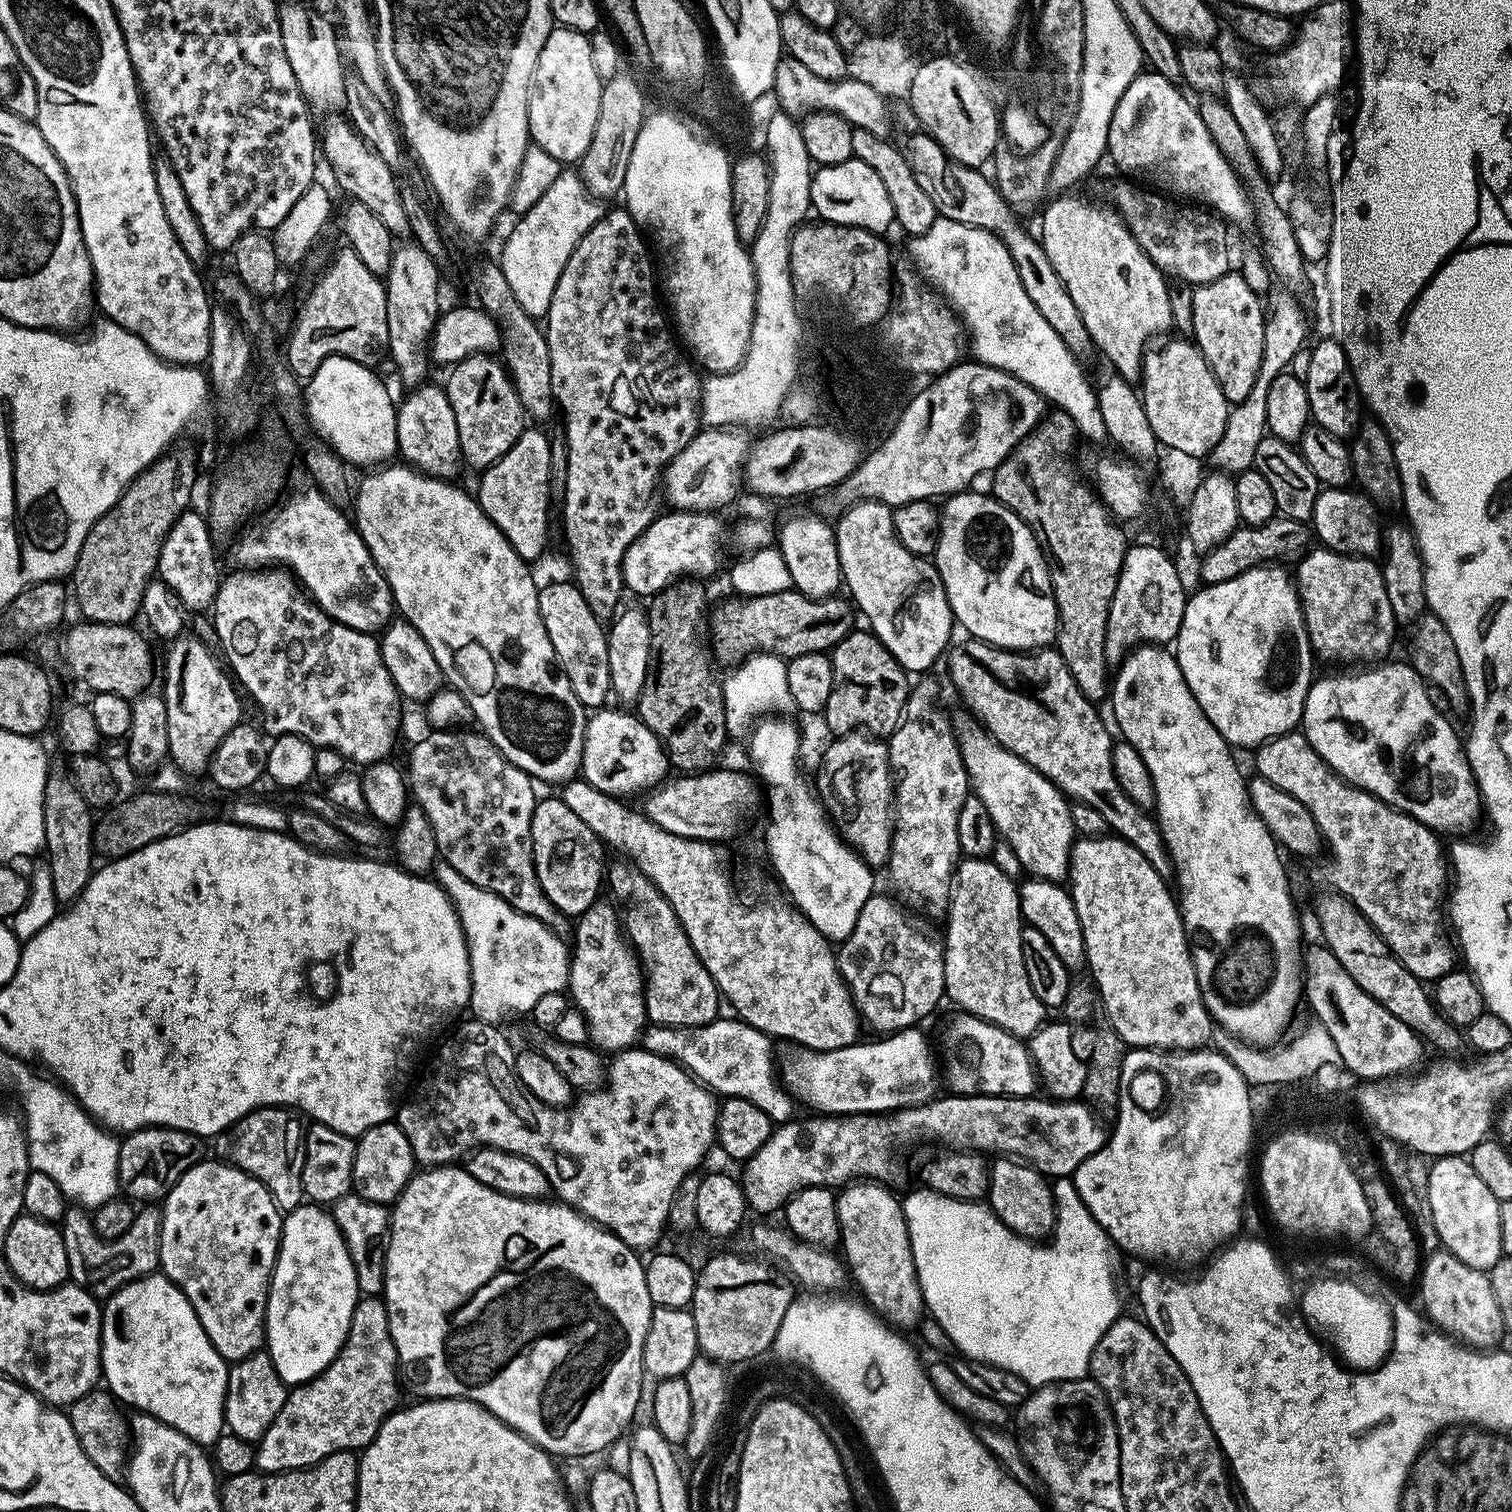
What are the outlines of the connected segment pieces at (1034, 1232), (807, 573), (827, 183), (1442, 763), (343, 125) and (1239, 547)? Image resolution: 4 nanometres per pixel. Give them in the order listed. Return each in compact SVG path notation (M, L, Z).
M996 1158L990 1164L988 1173L988 1191L986 1193L987 1203L1000 1221L1008 1228L1012 1228L1019 1236L1029 1238L1044 1238L1052 1231L1056 1224L1056 1202L1052 1198L1052 1184L1041 1172L1015 1158Z
M792 516L778 528L778 547L786 568L790 571L795 591L808 597L833 595L841 587L840 559L836 534L831 523L827 524L820 516Z
M855 158L817 167L809 186L809 198L811 211L817 212L820 215L817 217L829 224L849 224L851 228L884 234L888 227L893 227L896 218L894 206L890 206L890 194L886 194L886 186L882 186L882 178L878 178L866 162Z
M1376 662L1371 666L1364 666L1361 672L1352 672L1349 676L1324 676L1321 678L1313 679L1312 685L1308 688L1308 693L1306 694L1306 702L1304 703L1304 718L1302 721L1302 731L1305 736L1307 736L1308 741L1310 742L1310 746L1314 746L1314 750L1317 754L1319 754L1324 761L1331 766L1332 771L1336 772L1343 778L1343 780L1348 781L1348 783L1352 784L1355 788L1361 788L1364 792L1370 792L1373 796L1379 798L1379 800L1384 800L1391 808L1398 809L1399 812L1404 812L1407 816L1412 816L1418 822L1422 822L1425 826L1430 829L1435 830L1437 833L1443 834L1443 832L1456 832L1452 834L1468 834L1472 827L1476 824L1476 819L1481 819L1482 816L1482 801L1480 798L1480 792L1476 789L1476 780L1472 777L1472 771L1470 770L1470 766L1468 765L1468 759L1464 757L1464 746L1461 740L1461 737L1458 735L1456 737L1456 732L1452 729L1452 724L1447 720L1446 717L1440 713L1441 709L1434 703L1430 697L1428 697L1429 685L1426 683L1424 677L1419 676L1418 673L1413 670L1411 664L1407 662L1401 662L1401 664L1380 664L1384 662Z
M332 114L325 117L322 130L319 129L320 150L324 159L330 164L332 176L337 186L357 204L366 206L390 230L393 239L406 240L411 237L410 225L406 219L402 202L399 198L399 183L394 178L395 171L384 162L377 153L366 145L355 132L347 119Z
M1277 515L1265 524L1238 526L1232 531L1230 538L1203 553L1201 560L1204 561L1200 564L1200 576L1204 579L1205 585L1217 584L1234 578L1247 568L1255 568L1257 564L1284 562L1287 556L1299 557L1309 547L1308 536L1310 540L1310 528L1305 521L1291 520L1288 516L1282 515Z

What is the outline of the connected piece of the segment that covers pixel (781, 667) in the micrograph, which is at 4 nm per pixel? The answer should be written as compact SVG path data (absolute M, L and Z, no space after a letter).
M757 652L741 659L733 668L736 669L722 680L724 726L729 733L739 728L747 729L753 723L752 716L758 718L763 714L788 714L788 711L796 708L794 698L790 698L790 686L786 686L788 665L781 657L773 656L771 652Z

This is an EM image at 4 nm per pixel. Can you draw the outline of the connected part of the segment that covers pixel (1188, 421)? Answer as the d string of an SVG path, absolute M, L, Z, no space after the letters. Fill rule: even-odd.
M1191 339L1168 340L1153 352L1145 351L1142 356L1142 371L1138 377L1138 391L1142 406L1146 410L1146 418L1150 418L1150 430L1154 430L1157 441L1163 447L1174 447L1183 453L1204 458L1222 438L1230 405L1208 368L1208 363L1204 361L1203 354Z

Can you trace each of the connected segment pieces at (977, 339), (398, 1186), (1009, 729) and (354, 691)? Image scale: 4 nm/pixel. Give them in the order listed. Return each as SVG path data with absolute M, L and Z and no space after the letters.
M938 218L926 234L913 236L907 242L908 252L916 263L915 271L960 317L970 337L970 348L972 344L972 352L976 355L973 357L979 363L1008 372L1029 384L1049 405L1065 412L1075 422L1081 437L1108 440L1096 397L1093 389L1088 389L1083 370L1064 368L1070 356L1067 346L1058 338L1050 322L1038 314L1026 290L1022 290L1014 260L993 232Z
M399 1123L379 1124L363 1132L356 1140L352 1192L370 1202L391 1205L411 1182L417 1168L416 1159L410 1150L410 1138L406 1138Z
M964 638L961 644L953 643L947 649L948 676L964 699L963 707L987 729L1003 748L1022 758L1031 768L1037 768L1051 784L1056 785L1069 801L1094 806L1102 814L1105 825L1121 840L1126 840L1154 866L1158 875L1171 877L1174 865L1168 856L1168 848L1160 833L1160 826L1145 809L1138 807L1118 786L1112 766L1114 736L1108 733L1102 717L1096 713L1097 705L1083 696L1076 688L1070 670L1066 670L1064 659L1055 647L1045 646L1035 654L1024 650L995 648L993 644L975 638Z
M268 566L263 570L236 570L233 576L225 575L220 581L216 603L210 609L210 619L216 627L216 640L218 644L224 647L224 652L222 651L223 659L226 661L231 675L238 681L239 687L245 693L248 691L256 699L256 704L260 707L261 714L264 715L264 724L262 723L263 731L269 737L275 738L277 736L285 736L286 734L301 736L309 740L316 748L329 748L338 754L342 754L345 761L352 763L353 760L354 763L360 764L356 766L377 764L379 760L389 759L393 755L391 752L392 747L396 744L396 727L400 724L400 704L402 705L402 697L396 691L394 682L382 662L379 639L375 635L347 628L345 624L339 624L338 621L329 618L306 595L304 589L300 587L296 577L291 572L281 570L276 566Z

